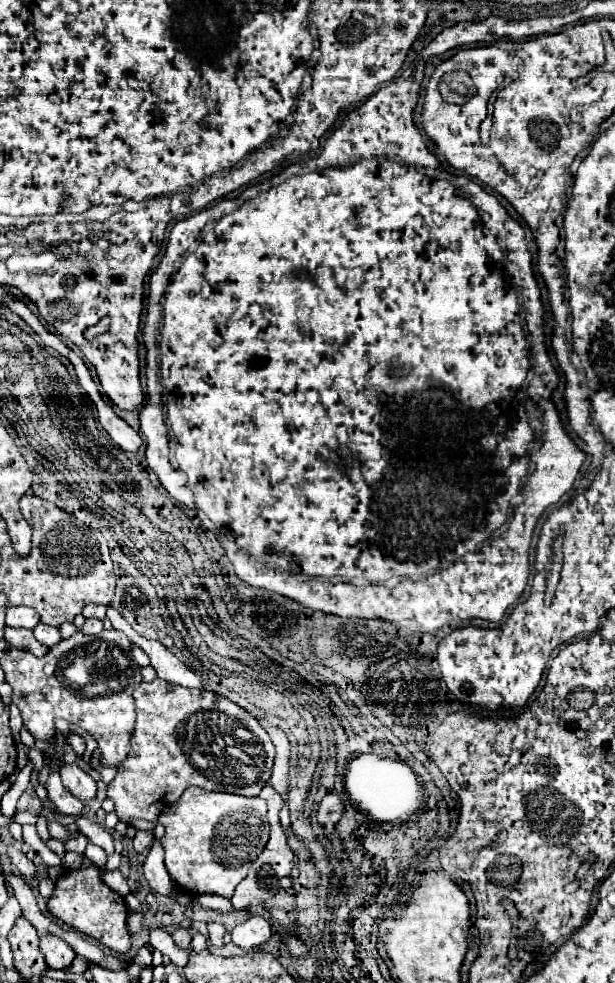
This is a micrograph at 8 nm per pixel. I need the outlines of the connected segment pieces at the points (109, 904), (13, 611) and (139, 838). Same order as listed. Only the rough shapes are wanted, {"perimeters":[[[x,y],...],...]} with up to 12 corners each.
{"perimeters":[[[99,869],[69,871],[47,901],[53,917],[127,953],[125,899]],[[9,607],[9,627],[33,629],[39,621],[29,607]],[[137,831],[133,845],[137,853],[149,849],[153,831]]]}

